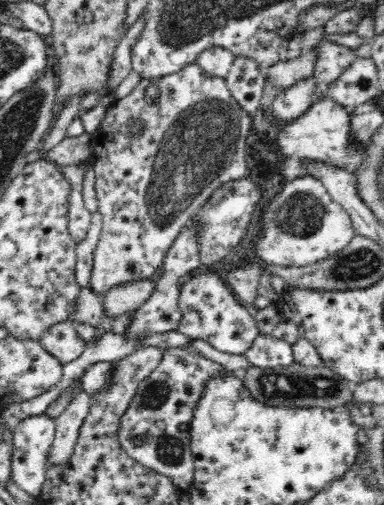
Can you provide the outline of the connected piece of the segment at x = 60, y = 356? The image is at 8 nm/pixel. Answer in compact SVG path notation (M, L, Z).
M73 321L53 325L40 339L41 345L63 365L75 361L86 348Z

